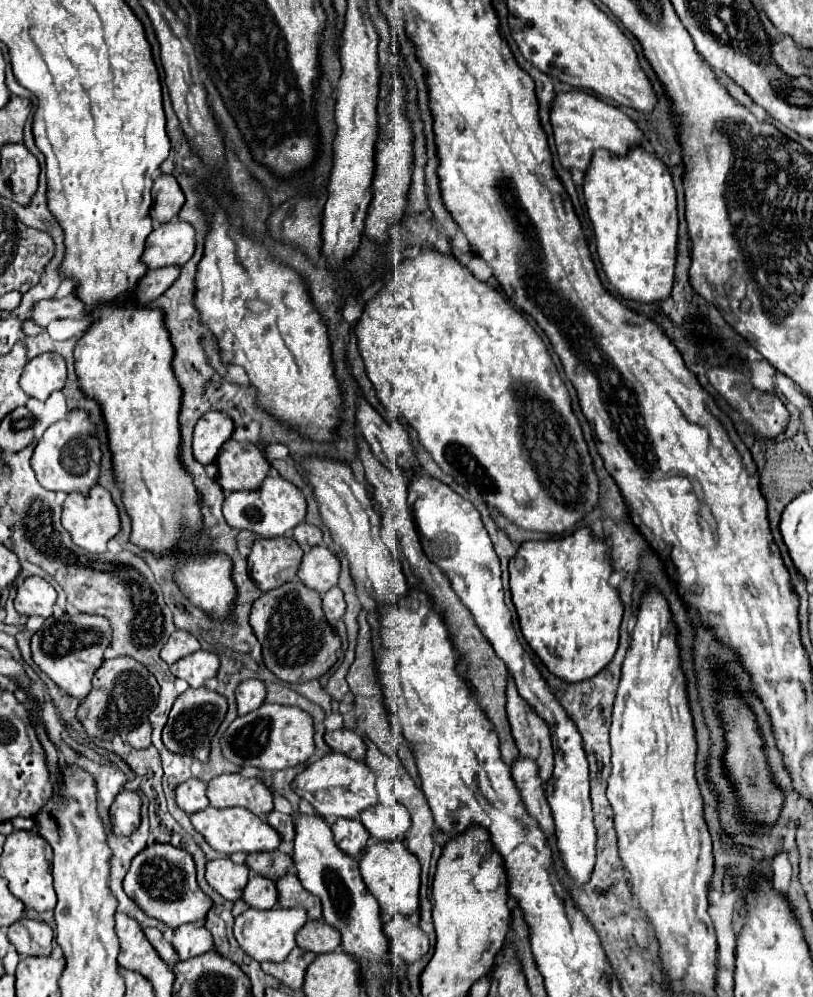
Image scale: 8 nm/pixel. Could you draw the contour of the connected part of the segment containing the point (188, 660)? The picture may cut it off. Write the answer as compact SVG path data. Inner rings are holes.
M203 649L171 665L171 673L179 679L185 679L193 689L203 687L207 679L217 675L217 669L219 669L219 655Z

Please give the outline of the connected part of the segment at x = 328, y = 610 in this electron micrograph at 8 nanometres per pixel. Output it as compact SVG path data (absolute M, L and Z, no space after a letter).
M333 587L331 591L327 591L323 595L323 611L325 611L325 619L329 625L335 625L343 617L345 599L343 599L343 591L339 587Z

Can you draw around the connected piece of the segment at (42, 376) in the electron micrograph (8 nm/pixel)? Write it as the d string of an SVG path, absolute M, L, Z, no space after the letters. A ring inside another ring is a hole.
M43 353L31 359L21 375L21 387L29 397L45 401L53 391L63 389L67 381L65 359L57 353Z

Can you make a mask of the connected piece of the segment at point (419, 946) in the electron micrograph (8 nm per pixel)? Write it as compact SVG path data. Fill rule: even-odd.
M414 913L409 918L403 915L393 915L393 919L383 925L389 945L397 947L397 955L405 963L413 963L429 951L429 939L421 931L419 923L419 913Z

